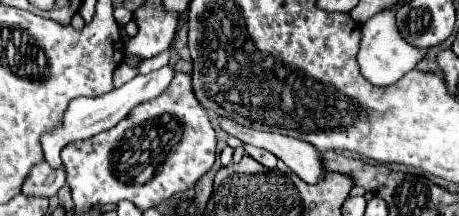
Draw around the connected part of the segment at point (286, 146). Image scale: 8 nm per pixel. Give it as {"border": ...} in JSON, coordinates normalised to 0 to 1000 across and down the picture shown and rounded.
{"border":[[[477,542],[477,588],[495,625],[516,634],[529,662],[590,699],[603,736],[612,736],[643,810],[651,810],[669,847],[691,847],[691,829],[699,829],[699,810],[708,801],[695,699],[686,681],[673,681],[673,662],[664,653],[634,644],[625,625],[542,597],[495,542]]]}

